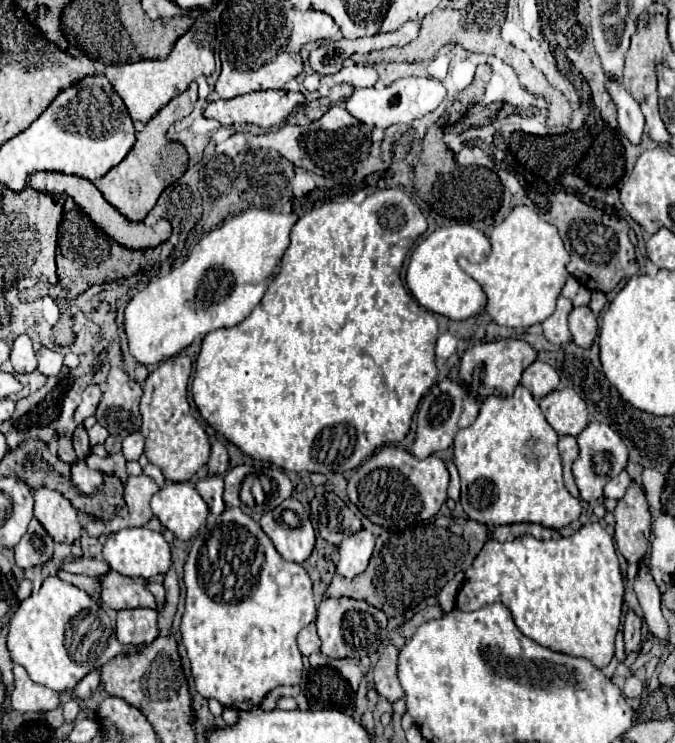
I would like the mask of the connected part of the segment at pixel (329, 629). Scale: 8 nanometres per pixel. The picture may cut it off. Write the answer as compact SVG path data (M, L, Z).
M324 598L318 606L318 636L322 638L322 654L330 658L364 658L378 650L388 634L388 618L382 610L352 598Z

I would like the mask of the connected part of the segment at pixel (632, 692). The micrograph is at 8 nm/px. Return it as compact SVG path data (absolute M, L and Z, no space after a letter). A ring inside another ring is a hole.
M630 676L630 678L626 678L626 684L624 684L624 690L622 692L628 698L638 698L642 694L642 690L644 690L644 684L636 676Z

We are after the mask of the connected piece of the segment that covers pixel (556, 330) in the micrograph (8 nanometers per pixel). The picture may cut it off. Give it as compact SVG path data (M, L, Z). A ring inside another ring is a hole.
M564 296L558 298L558 306L556 306L556 312L546 318L542 322L542 330L544 330L544 336L552 342L552 344L564 344L570 340L570 330L568 330L568 314L572 312L572 302Z

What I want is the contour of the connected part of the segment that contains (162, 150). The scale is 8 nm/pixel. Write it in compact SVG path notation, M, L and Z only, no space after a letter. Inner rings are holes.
M192 82L180 96L170 100L148 124L142 132L136 132L136 144L128 152L128 156L114 166L106 176L100 180L94 180L94 186L102 192L102 196L130 222L142 222L148 212L154 208L160 188L166 188L174 184L188 168L188 152L180 142L170 142L166 138L168 128L176 122L188 116L194 110L194 104L198 100L196 94L196 82Z

